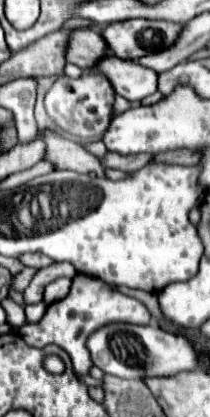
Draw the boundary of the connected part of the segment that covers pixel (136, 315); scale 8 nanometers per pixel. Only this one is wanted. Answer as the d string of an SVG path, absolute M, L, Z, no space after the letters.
M78 274L78 276L74 276L70 294L64 300L52 302L46 308L46 312L38 324L28 324L28 326L20 328L18 334L24 338L26 344L30 344L34 348L58 344L60 348L64 348L70 354L74 372L78 376L86 376L86 374L90 374L90 368L92 368L92 358L86 348L86 340L90 338L92 332L96 332L108 324L114 324L114 322L144 326L144 324L150 324L150 312L146 310L146 306L140 300L112 290L108 284L104 284L98 278Z

